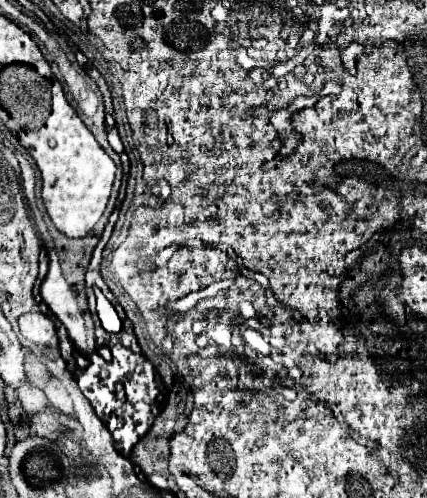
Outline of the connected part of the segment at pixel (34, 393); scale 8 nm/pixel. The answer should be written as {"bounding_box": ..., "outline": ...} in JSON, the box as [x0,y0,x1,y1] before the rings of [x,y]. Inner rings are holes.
{"bounding_box":[16,384,48,414],"outline":[[[22,384],[16,388],[16,392],[18,392],[18,398],[20,398],[20,402],[28,414],[44,410],[48,404],[48,398],[44,396],[44,392],[32,384]]]}

